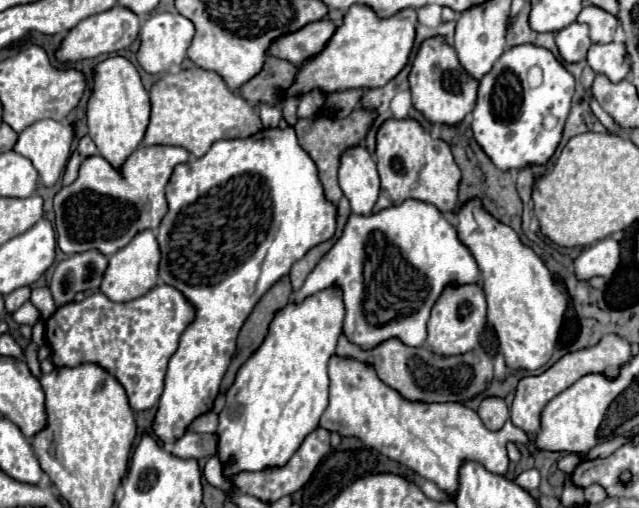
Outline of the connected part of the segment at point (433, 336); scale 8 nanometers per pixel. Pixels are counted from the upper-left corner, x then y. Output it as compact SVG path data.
M461 284L461 288L445 288L431 308L431 318L427 322L427 342L425 346L437 356L463 354L479 346L479 336L487 320L485 292L481 284Z

